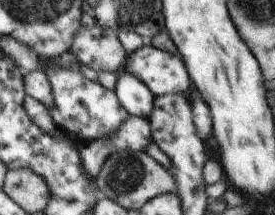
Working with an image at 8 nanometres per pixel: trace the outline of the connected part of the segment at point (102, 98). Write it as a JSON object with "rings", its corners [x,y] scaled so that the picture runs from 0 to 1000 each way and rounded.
{"rings":[[[178,302],[160,335],[196,433],[196,502],[182,516],[207,591],[244,628],[258,660],[305,660],[331,642],[364,642],[407,623],[465,535],[415,423],[375,405],[360,381],[313,363],[287,335],[222,326]]]}

